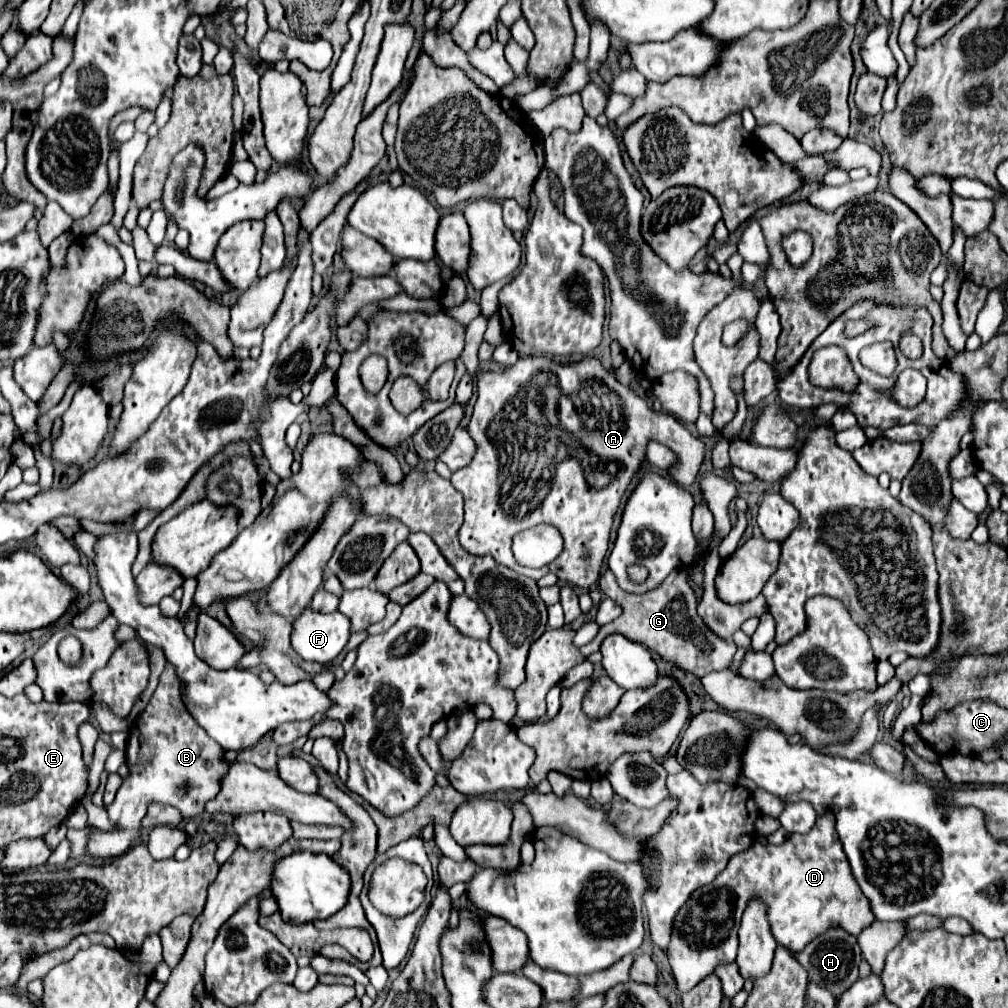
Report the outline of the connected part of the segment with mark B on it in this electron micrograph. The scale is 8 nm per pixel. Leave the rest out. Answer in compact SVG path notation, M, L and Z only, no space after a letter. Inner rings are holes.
M167 663L159 687L135 727L141 733L139 753L129 755L129 777L123 781L113 805L107 807L109 821L115 825L115 829L101 831L91 827L87 837L85 855L93 859L113 859L139 841L141 821L151 801L173 805L183 813L183 817L189 819L201 815L205 803L215 797L219 781L229 767L225 763L225 749L217 745L217 741L213 741L187 711L181 695L181 679L171 663Z

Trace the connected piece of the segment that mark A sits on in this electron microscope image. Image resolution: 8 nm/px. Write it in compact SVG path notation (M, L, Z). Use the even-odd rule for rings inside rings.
M482 315L467 325L465 347L461 354L467 372L477 375L479 395L469 421L469 433L477 443L477 455L473 457L471 465L451 475L453 487L457 487L465 499L465 521L459 529L459 543L471 555L491 555L497 563L537 579L537 571L515 563L511 537L533 525L549 523L559 529L565 541L562 553L547 565L550 572L559 580L568 580L569 585L589 589L601 575L601 563L609 547L613 515L627 485L631 483L631 477L639 471L645 459L645 447L649 439L657 439L677 453L679 463L671 469L671 477L679 485L693 485L697 481L705 445L701 439L691 437L691 431L681 427L681 423L669 413L653 411L649 401L635 395L629 387L623 387L601 365L601 361L593 357L569 365L549 361L547 357L521 357L513 367L501 373L481 371L478 368L478 350L486 328L487 321Z

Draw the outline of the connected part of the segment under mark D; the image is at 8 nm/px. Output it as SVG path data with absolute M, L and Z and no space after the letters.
M825 813L805 835L789 835L781 845L761 845L757 841L747 851L749 855L733 855L725 871L721 871L713 883L697 889L675 919L667 953L677 989L685 993L711 975L717 965L735 961L737 929L749 899L761 899L767 905L769 923L779 923L779 945L789 949L793 955L831 927L839 927L857 937L875 919L875 915L869 899L853 881L841 841L837 841L835 835L833 815Z

